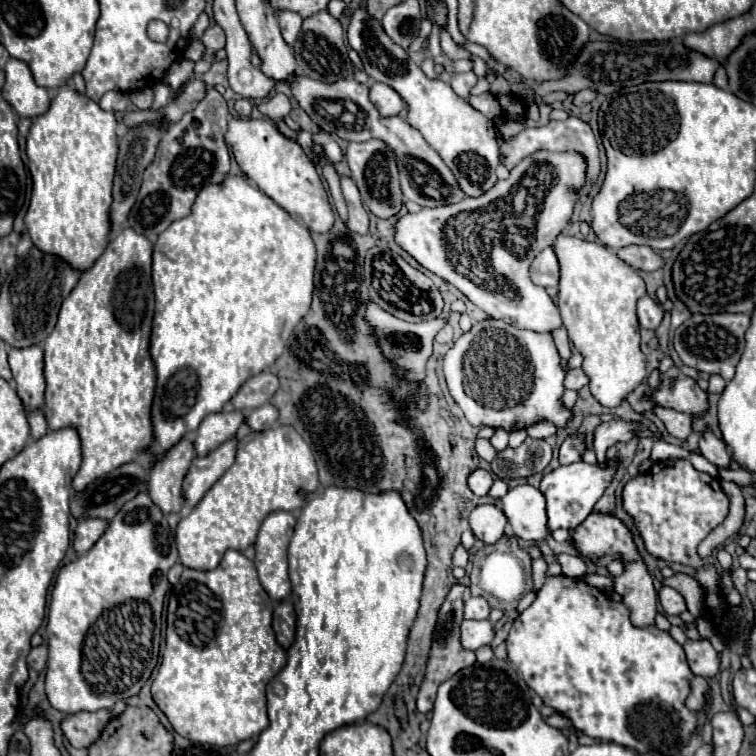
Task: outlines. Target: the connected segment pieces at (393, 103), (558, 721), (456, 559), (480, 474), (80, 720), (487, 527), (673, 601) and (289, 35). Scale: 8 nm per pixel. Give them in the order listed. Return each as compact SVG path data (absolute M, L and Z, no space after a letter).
M375 82L371 86L369 98L383 116L397 116L399 110L403 108L403 98L397 94L397 90L393 90L391 86L385 86L381 82Z
M553 714L553 716L547 716L547 720L545 722L549 722L549 726L555 726L555 728L565 728L570 730L571 732L582 734L580 730L577 730L572 724L569 724L563 716L559 716L559 714Z
M457 544L455 552L453 552L453 566L465 568L467 566L467 560L469 560L469 550L463 544Z
M477 468L477 470L473 470L473 474L469 474L467 484L469 484L469 488L473 490L473 494L485 496L485 494L489 492L491 484L493 484L493 478L491 478L491 474L489 474L487 470Z
M97 710L97 712L77 712L61 722L65 738L75 748L89 748L99 736L101 730L109 724L109 718L115 718L111 710Z
M479 504L469 516L469 524L475 538L483 540L485 544L495 544L503 536L507 518L495 504Z
M663 586L659 590L659 602L665 610L665 614L681 614L685 610L685 600L683 596L675 590L675 588L669 588L669 586Z
M279 12L279 26L281 34L287 44L293 44L297 40L297 34L301 30L301 16L295 12Z

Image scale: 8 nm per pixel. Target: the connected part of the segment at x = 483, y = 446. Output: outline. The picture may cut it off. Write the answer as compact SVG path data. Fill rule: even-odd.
M479 438L477 442L475 442L475 448L477 448L477 454L483 458L483 460L487 460L487 462L491 462L493 458L495 458L495 448L489 444L489 440L483 440L483 438Z

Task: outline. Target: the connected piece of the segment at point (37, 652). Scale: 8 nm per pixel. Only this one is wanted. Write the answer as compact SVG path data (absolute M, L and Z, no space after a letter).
M43 642L37 648L31 648L31 652L27 656L27 664L37 672L41 672L45 668L45 662L47 662L47 642Z

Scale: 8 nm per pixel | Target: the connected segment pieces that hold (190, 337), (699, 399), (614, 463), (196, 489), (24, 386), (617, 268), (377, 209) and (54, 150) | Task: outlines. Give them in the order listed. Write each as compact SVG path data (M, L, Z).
M227 176L227 184L225 182L219 182L219 184L209 184L209 186L205 186L199 194L197 194L197 198L195 198L195 204L193 204L193 208L191 208L191 214L187 216L187 218L181 218L181 220L175 220L165 232L161 232L159 234L159 238L157 238L157 242L155 242L155 246L153 246L153 288L155 288L155 318L153 318L153 332L151 332L151 356L153 356L153 362L155 362L155 370L157 370L157 390L155 390L155 400L153 400L153 410L151 410L151 416L153 416L153 428L155 428L155 446L159 446L161 450L159 452L153 452L153 450L149 450L151 454L153 454L153 458L161 458L161 454L167 450L167 448L171 448L175 442L179 442L183 436L187 436L189 434L189 430L191 432L195 432L197 430L197 426L201 424L201 420L207 416L207 414L213 414L213 412L221 412L223 410L223 406L235 396L235 392L239 390L239 386L249 378L249 376L253 376L253 374L259 374L259 372L263 372L265 370L265 366L269 368L281 354L283 354L283 350L285 350L285 342L287 342L287 338L289 338L289 334L293 332L293 328L297 326L297 322L309 312L309 306L311 306L312 295L314 291L314 274L315 274L315 260L317 260L317 252L315 252L315 244L311 238L311 234L309 234L309 230L307 230L307 226L303 226L303 224L299 224L297 220L293 220L277 202L273 202L267 194L263 194L259 188L255 188L255 186L251 186L249 182L247 182L247 178L245 176Z
M693 378L663 382L659 392L651 394L651 400L661 406L669 406L677 412L685 412L693 418L703 416L709 408L707 392L701 390Z
M581 460L581 462L573 462L569 466L559 466L557 470L545 474L539 490L547 498L549 530L557 530L557 528L573 530L575 526L579 526L591 514L595 502L603 496L603 492L611 484L617 468L619 468L619 460L607 460L605 466L587 464L587 462Z
M235 440L223 442L219 448L209 452L207 456L195 456L191 468L183 480L183 498L189 508L195 508L205 492L223 476L223 472L235 462Z
M39 346L11 348L9 366L15 378L15 392L29 412L43 406L45 378L43 378L43 352Z
M559 234L553 250L561 266L557 306L573 346L585 356L583 370L589 376L593 398L615 408L645 378L645 358L639 350L639 322L635 304L645 296L645 280L607 246Z
M367 140L367 142L349 142L347 152L345 152L347 164L351 168L351 176L361 192L363 204L379 218L389 218L395 216L401 206L401 188L399 188L399 174L397 174L397 164L393 152L381 142L381 140Z
M61 86L49 110L33 120L27 138L33 192L24 222L31 242L85 272L109 244L109 206L117 160L115 114L105 112L71 86Z

